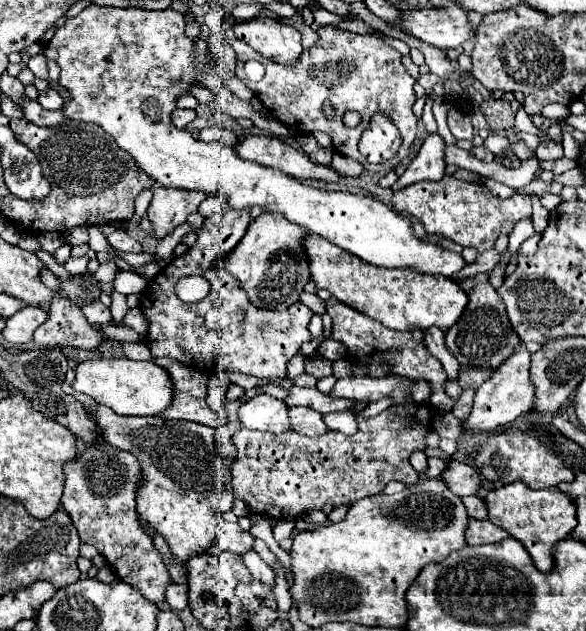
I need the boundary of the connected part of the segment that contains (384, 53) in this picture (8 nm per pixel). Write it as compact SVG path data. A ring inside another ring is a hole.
M321 27L317 33L319 33L317 45L303 51L295 65L281 65L281 63L269 61L269 59L261 57L259 53L255 53L251 47L247 47L243 41L231 37L229 45L233 47L233 51L237 55L237 77L251 87L251 91L267 107L269 115L273 115L277 121L281 121L289 127L293 127L293 121L295 121L295 129L305 131L305 133L313 133L313 131L327 133L333 139L333 147L337 149L337 153L359 161L367 171L379 173L379 171L397 167L401 163L401 159L405 159L409 155L409 147L411 147L411 143L415 139L415 131L417 131L417 119L411 111L411 107L417 99L413 93L415 79L401 65L401 53L395 51L385 41L371 37L371 35L357 35L357 33L339 31L333 27ZM249 59L259 61L265 67L265 77L257 83L251 83L245 75L241 75L243 65ZM325 101L331 101L331 105L333 105L335 115L331 119L323 111ZM349 109L355 109L363 115L363 123L357 129L347 129L341 123L343 113ZM375 113L385 113L395 123L395 127L399 129L399 133L403 137L403 145L397 153L397 157L393 157L391 161L381 163L381 165L371 165L357 149L359 137Z

